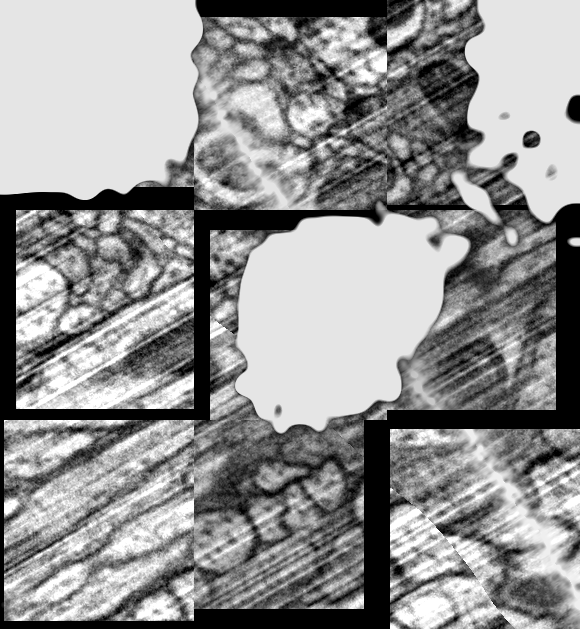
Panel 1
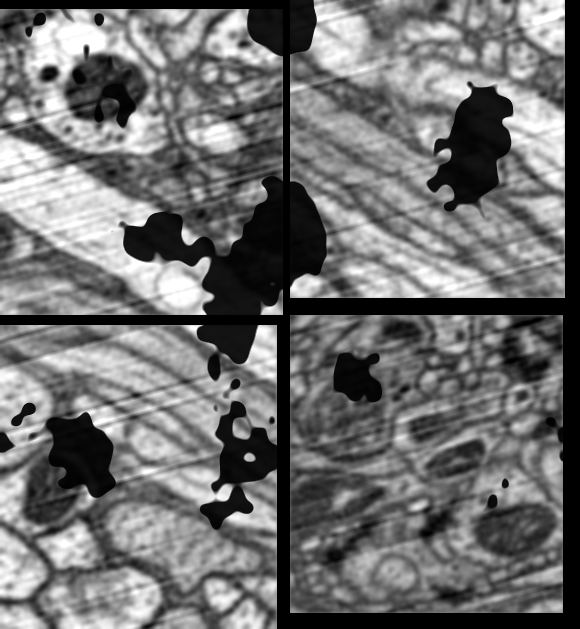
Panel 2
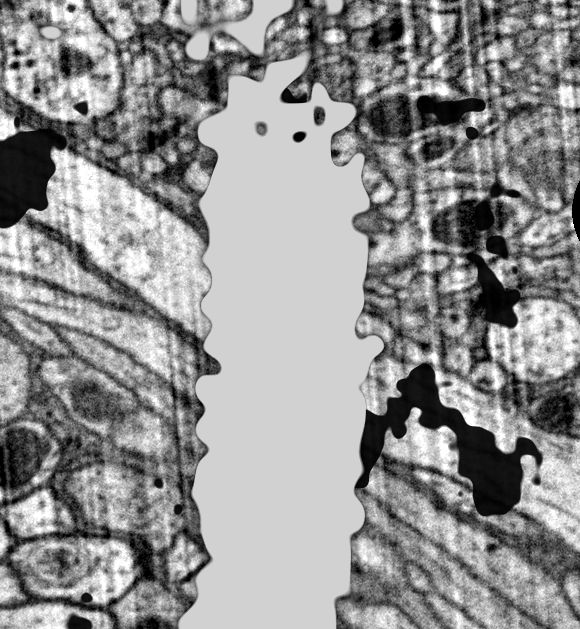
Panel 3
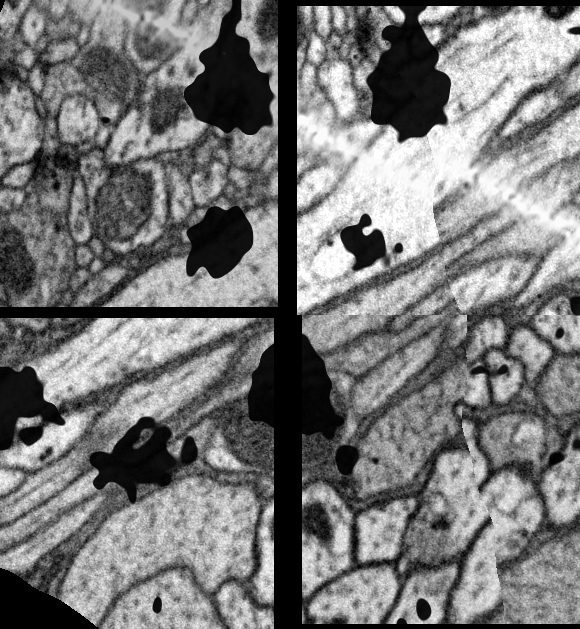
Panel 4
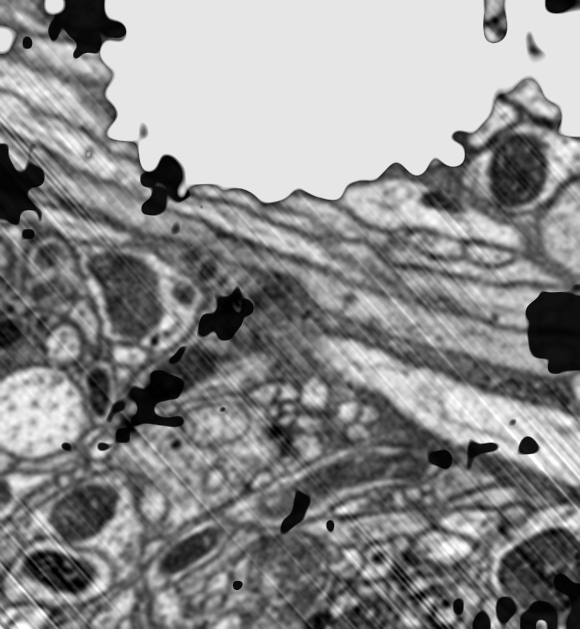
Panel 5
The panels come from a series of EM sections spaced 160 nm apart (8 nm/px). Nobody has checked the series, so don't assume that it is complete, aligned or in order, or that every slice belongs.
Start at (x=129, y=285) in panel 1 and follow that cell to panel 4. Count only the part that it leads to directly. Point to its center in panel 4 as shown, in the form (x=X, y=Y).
(x=335, y=72)

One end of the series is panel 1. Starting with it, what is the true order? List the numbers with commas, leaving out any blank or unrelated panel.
1, 4, 3, 2, 5

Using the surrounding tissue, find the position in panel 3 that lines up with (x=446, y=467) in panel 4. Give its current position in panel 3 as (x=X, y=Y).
(x=137, y=544)

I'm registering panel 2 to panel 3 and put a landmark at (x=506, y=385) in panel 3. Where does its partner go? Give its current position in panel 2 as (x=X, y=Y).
(x=545, y=61)

